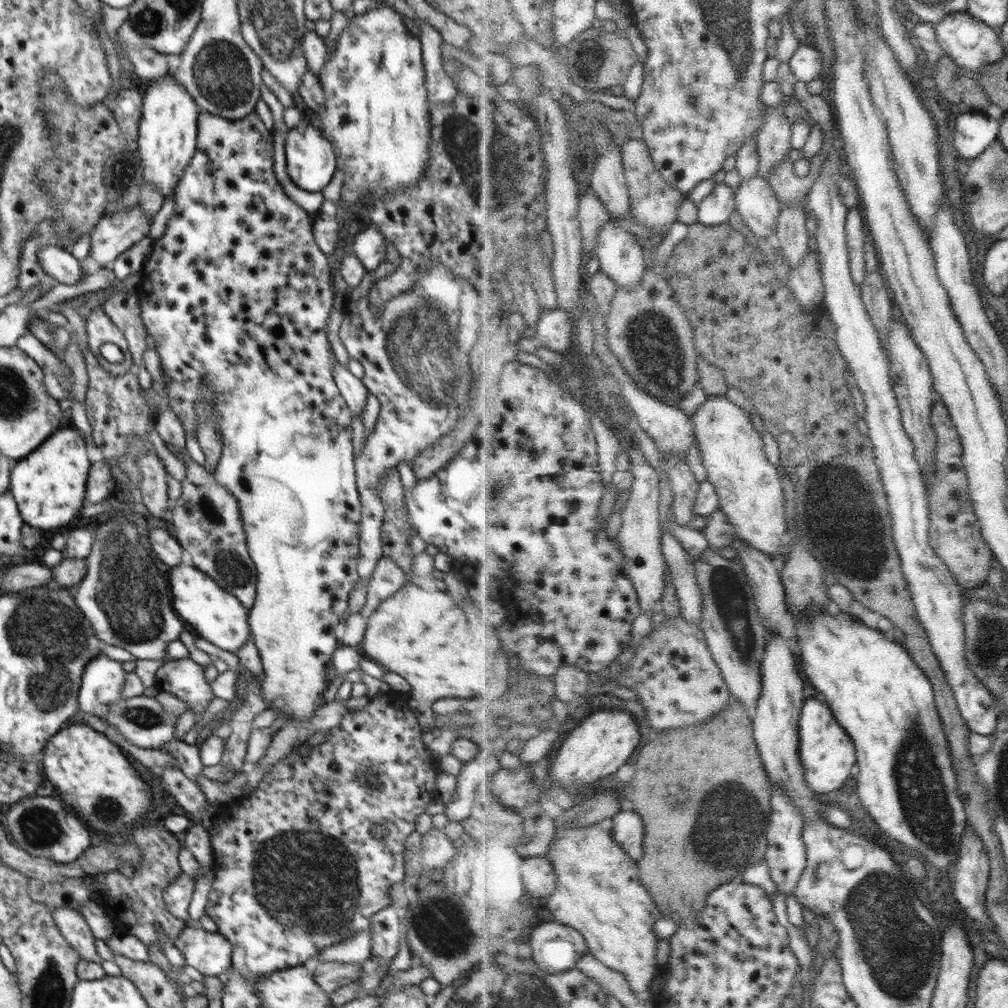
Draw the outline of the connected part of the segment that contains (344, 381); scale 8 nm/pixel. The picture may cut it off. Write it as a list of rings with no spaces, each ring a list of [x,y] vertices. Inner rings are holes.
[[[337,360],[332,365],[332,374],[334,374],[334,380],[336,380],[340,395],[346,401],[346,405],[349,407],[352,416],[362,418],[362,412],[368,394],[368,390],[363,382],[352,375],[348,368],[344,367]]]

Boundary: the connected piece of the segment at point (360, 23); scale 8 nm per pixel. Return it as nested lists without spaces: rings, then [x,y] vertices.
[[[386,6],[378,7],[365,11],[362,15],[355,15],[351,21],[348,22],[348,26],[344,27],[340,37],[336,40],[335,53],[330,55],[327,60],[327,64],[324,66],[323,74],[318,76],[320,80],[320,86],[324,93],[324,112],[320,114],[309,113],[307,114],[307,120],[314,123],[323,136],[332,143],[334,146],[334,152],[340,163],[342,163],[344,170],[344,183],[341,188],[341,202],[346,210],[351,210],[356,218],[356,213],[360,212],[362,204],[368,207],[368,201],[370,191],[376,192],[379,196],[379,200],[385,200],[387,196],[391,196],[392,191],[404,192],[408,190],[408,187],[416,185],[422,175],[424,175],[424,169],[428,167],[428,149],[430,149],[430,106],[428,100],[428,94],[426,94],[426,72],[423,68],[423,60],[421,54],[421,40],[413,38],[412,33],[408,31],[406,25],[404,25],[404,19],[398,15],[398,12],[394,12],[391,8]]]

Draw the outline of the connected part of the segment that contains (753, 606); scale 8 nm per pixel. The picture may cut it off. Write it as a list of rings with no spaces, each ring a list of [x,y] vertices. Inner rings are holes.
[[[708,547],[701,556],[692,556],[698,568],[698,580],[700,586],[704,590],[704,619],[702,619],[701,627],[705,630],[708,638],[710,650],[714,654],[716,662],[723,670],[723,675],[728,681],[728,685],[746,708],[754,705],[758,708],[758,701],[763,695],[764,691],[764,657],[766,657],[766,645],[770,643],[770,631],[766,627],[766,619],[762,617],[756,597],[754,588],[750,582],[746,568],[742,566],[739,560],[732,558],[725,558],[721,552],[712,547]]]

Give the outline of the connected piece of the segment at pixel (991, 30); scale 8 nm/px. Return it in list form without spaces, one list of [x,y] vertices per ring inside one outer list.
[[[967,11],[947,15],[935,25],[935,33],[938,44],[945,54],[952,57],[954,62],[965,70],[975,71],[977,74],[985,72],[992,64],[996,64],[1002,57],[1006,57],[1004,47],[1000,43],[998,28],[991,27]]]

